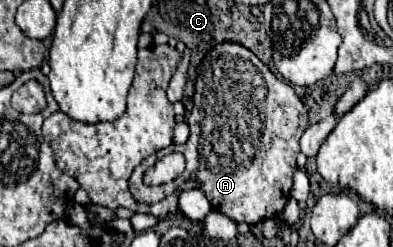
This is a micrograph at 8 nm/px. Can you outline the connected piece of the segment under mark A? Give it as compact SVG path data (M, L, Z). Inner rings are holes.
M223 41L217 43L201 61L197 67L197 79L195 79L195 95L193 95L193 109L187 117L189 123L189 139L183 145L169 145L151 157L147 157L139 167L135 167L129 187L133 193L133 199L139 203L157 203L169 197L181 183L195 179L199 183L199 189L205 193L209 199L211 207L215 211L221 211L235 223L247 223L247 225L257 225L267 217L277 217L281 215L289 191L293 185L293 173L297 171L297 155L299 155L299 139L303 131L307 129L307 107L303 101L297 97L293 87L285 81L279 81L265 63L259 61L259 57L245 49L243 45L237 45L233 41ZM169 153L183 153L187 159L187 167L183 175L179 175L175 181L165 183L165 185L145 185L143 175L147 169L155 165L155 161L163 159Z

